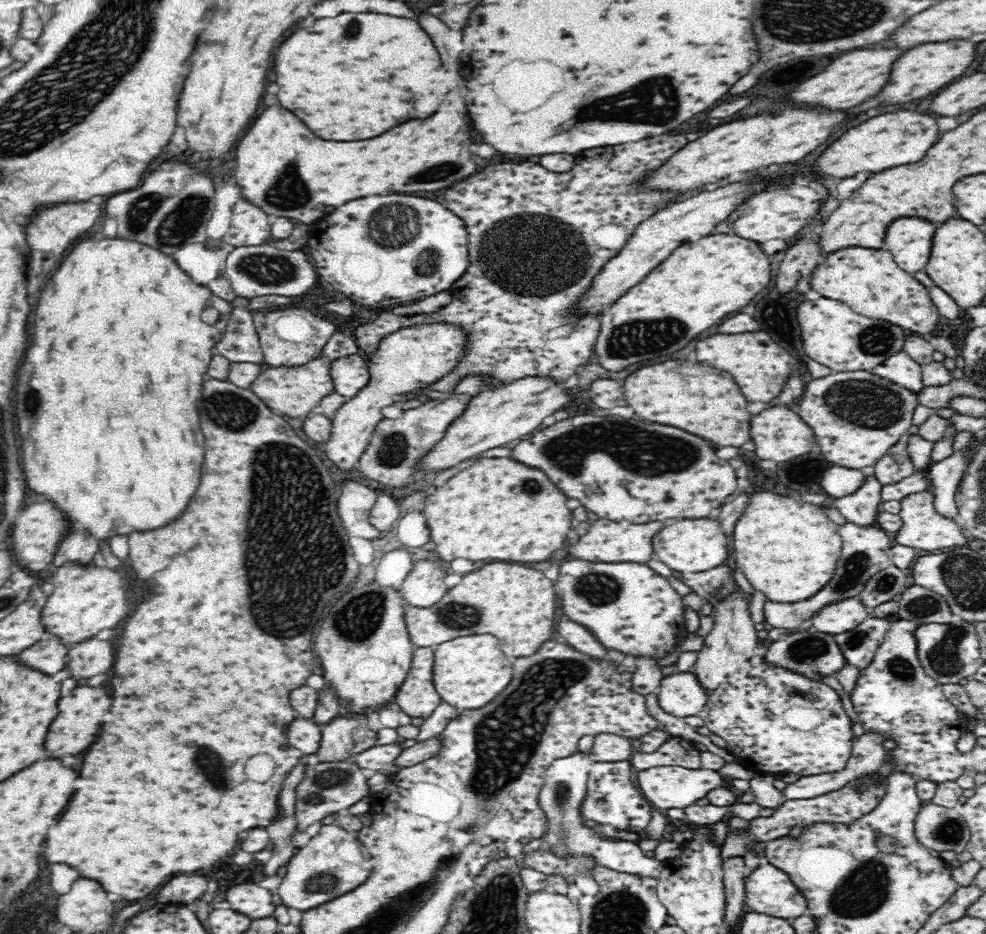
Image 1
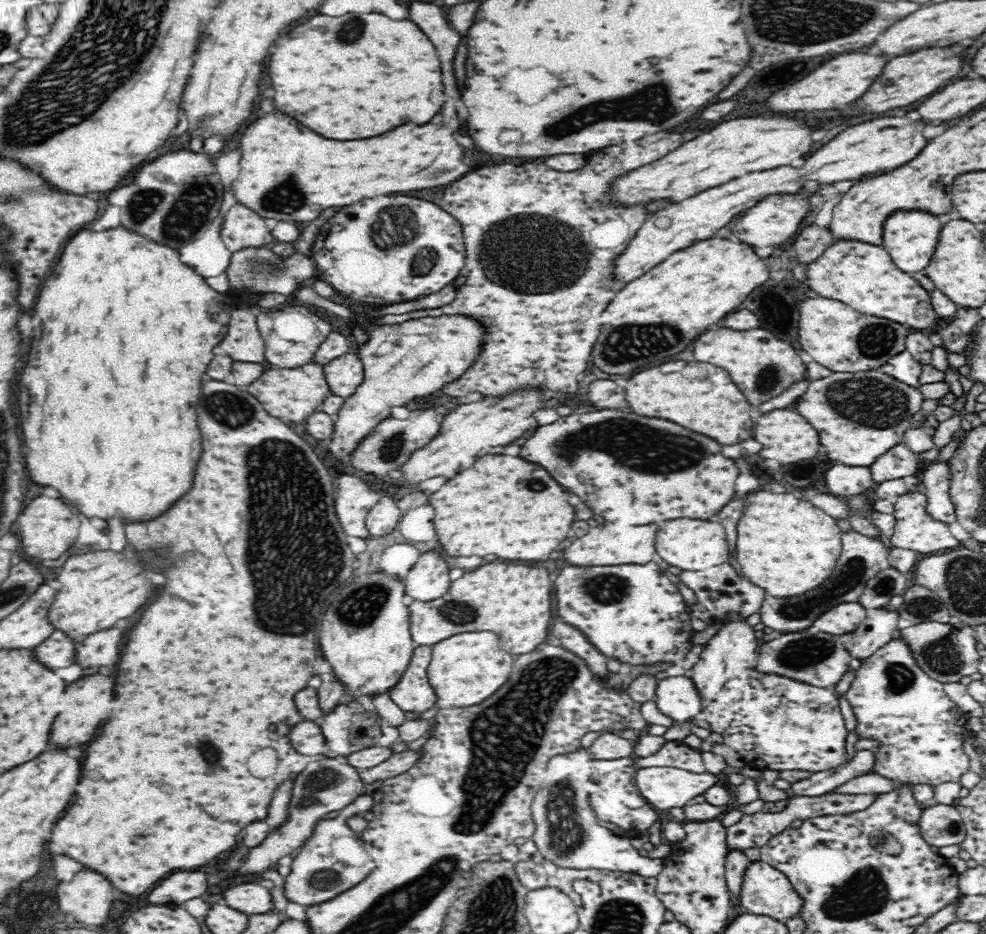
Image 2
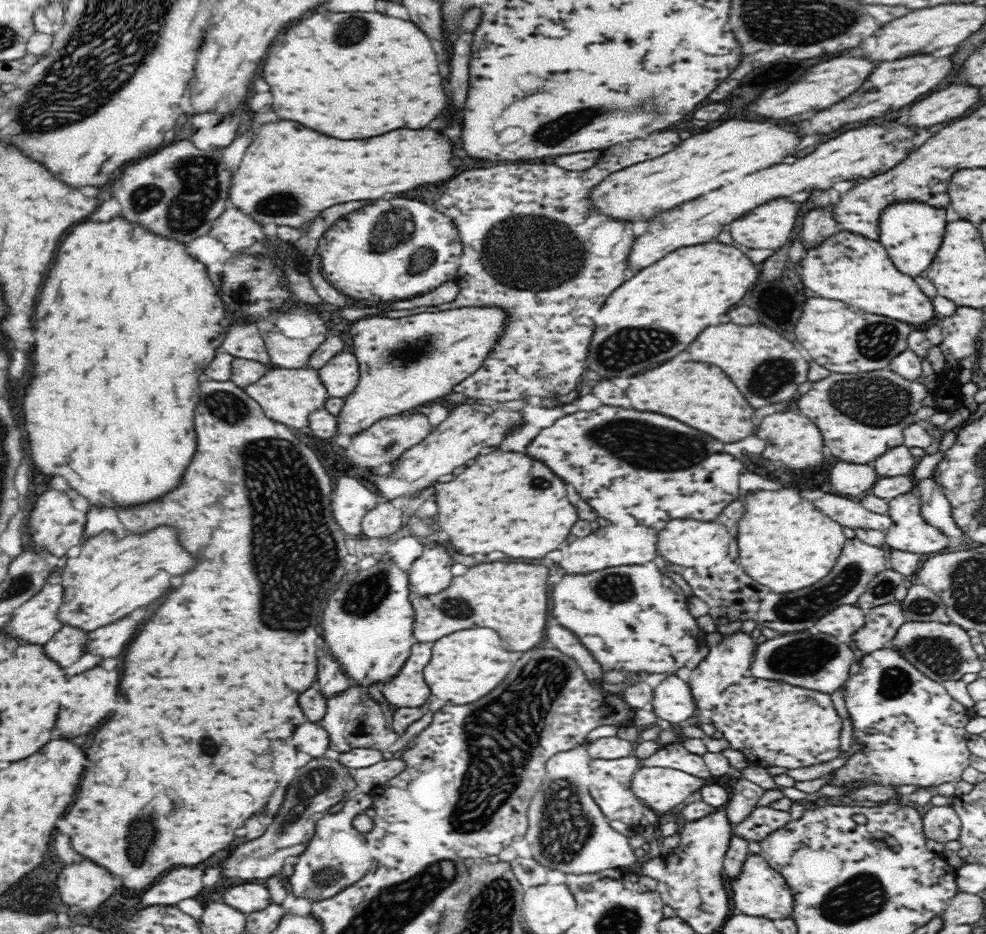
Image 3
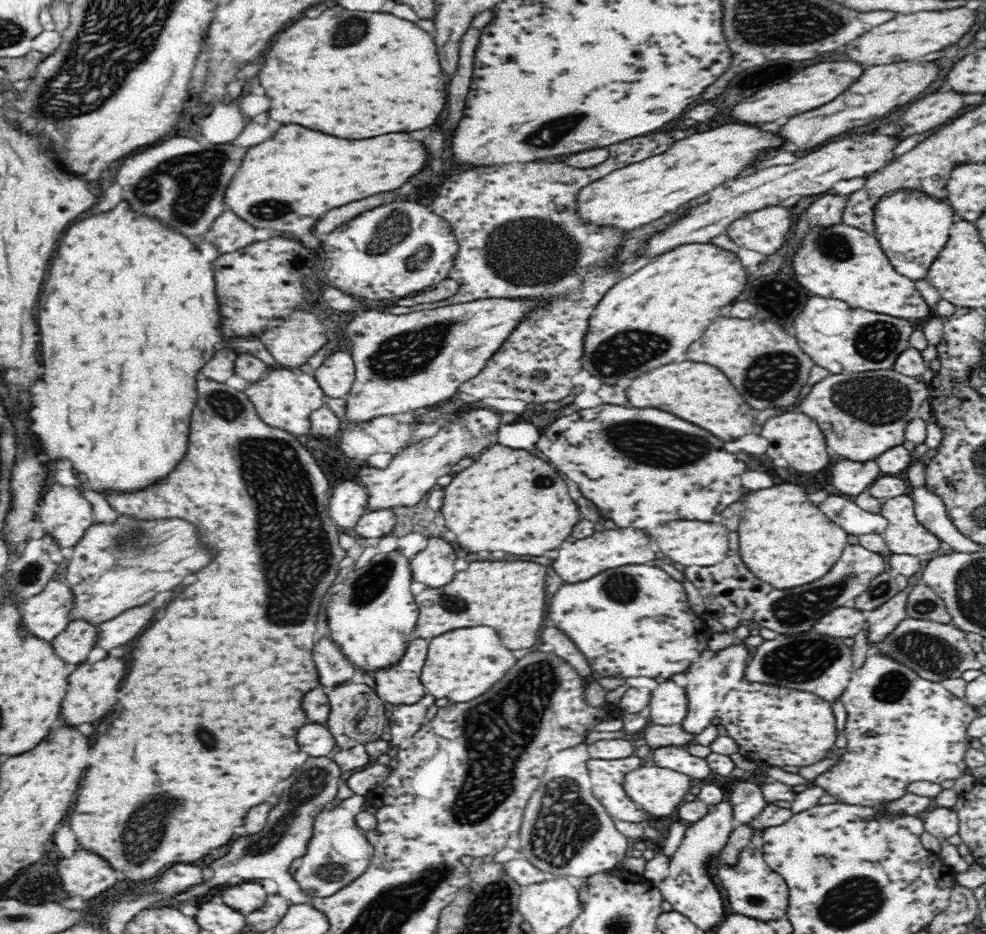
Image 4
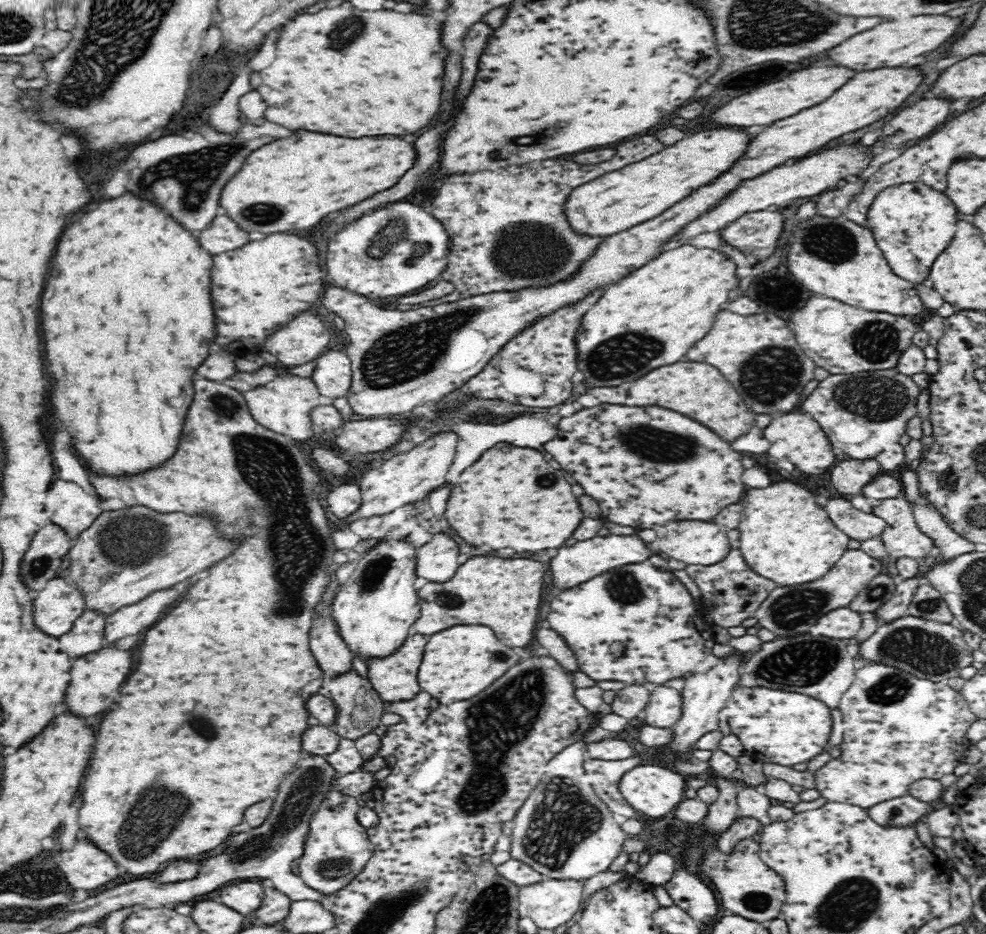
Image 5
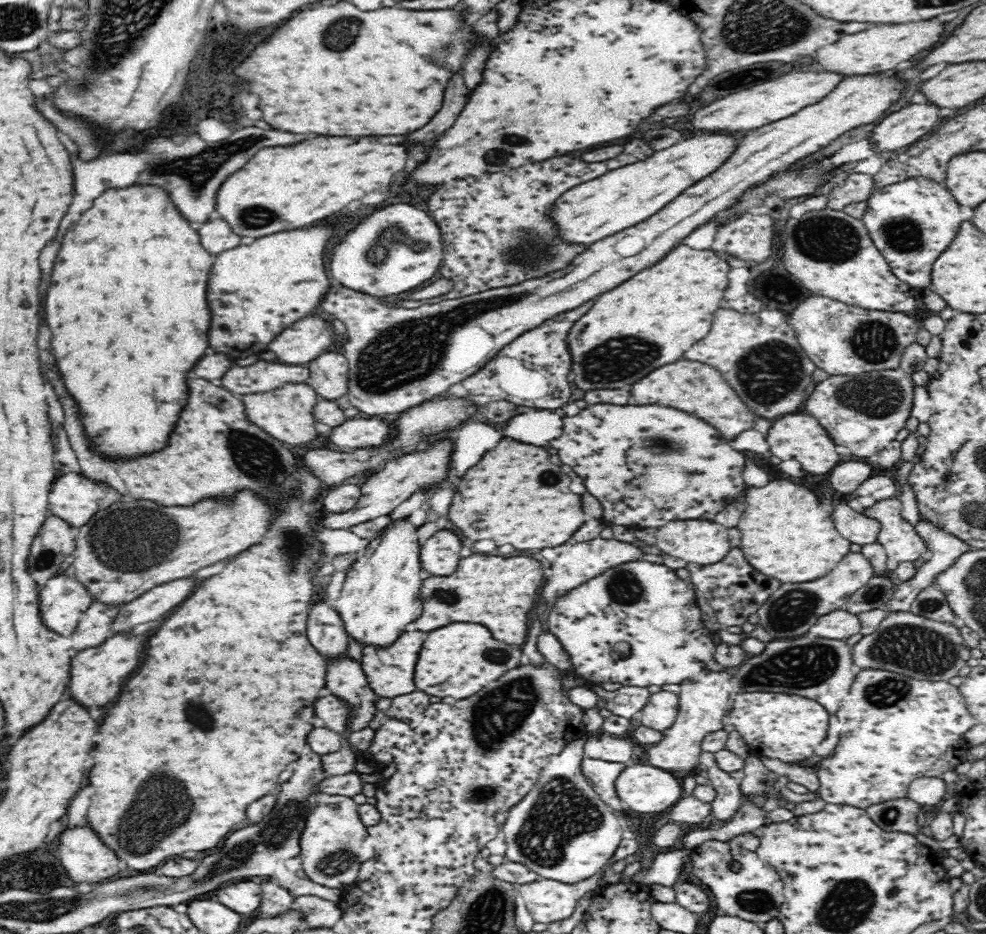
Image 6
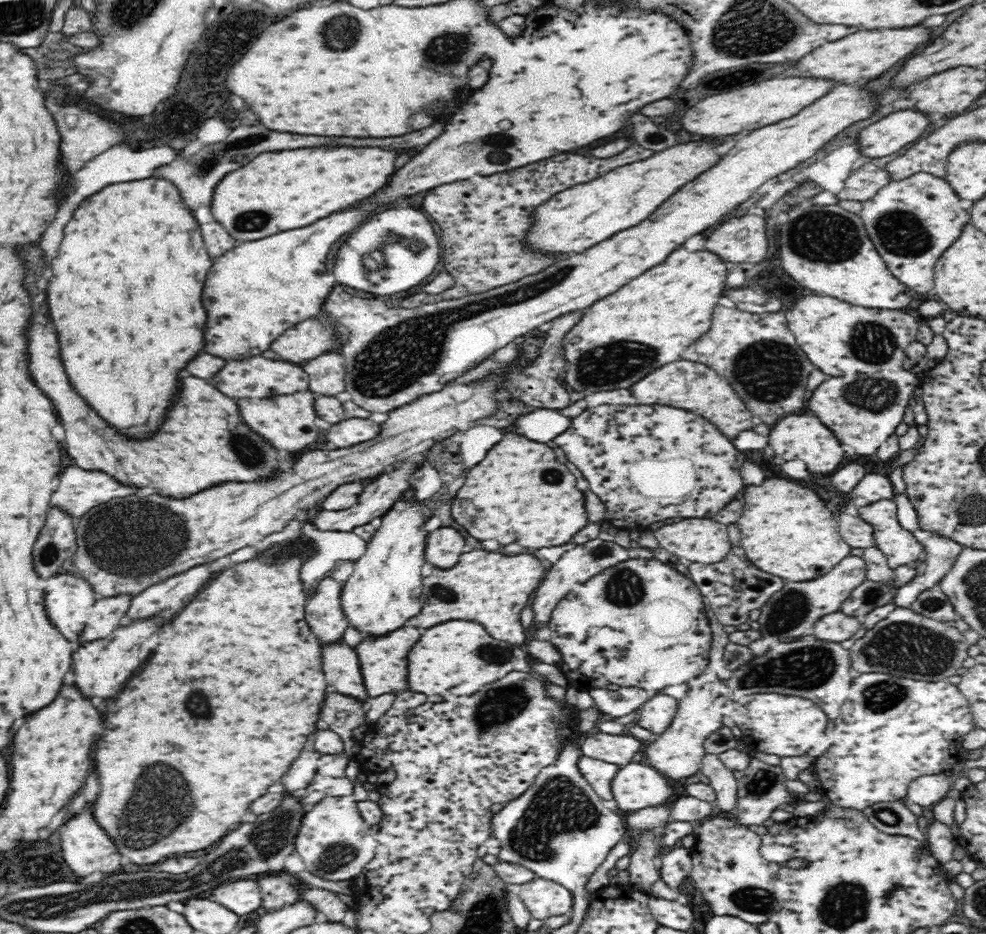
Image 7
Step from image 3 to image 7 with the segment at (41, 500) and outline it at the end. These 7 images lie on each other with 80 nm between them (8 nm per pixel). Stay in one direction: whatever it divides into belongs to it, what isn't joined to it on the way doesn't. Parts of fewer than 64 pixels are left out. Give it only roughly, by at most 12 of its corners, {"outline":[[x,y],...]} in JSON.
{"outline":[[65,464],[56,504],[75,519],[112,498],[142,489],[103,470]]}

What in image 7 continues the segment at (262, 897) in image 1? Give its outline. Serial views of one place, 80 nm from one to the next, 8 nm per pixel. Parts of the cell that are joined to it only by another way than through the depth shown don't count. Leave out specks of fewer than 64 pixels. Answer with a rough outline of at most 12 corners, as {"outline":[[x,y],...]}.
{"outline":[[256,881],[212,890],[218,904],[238,915],[262,906]]}

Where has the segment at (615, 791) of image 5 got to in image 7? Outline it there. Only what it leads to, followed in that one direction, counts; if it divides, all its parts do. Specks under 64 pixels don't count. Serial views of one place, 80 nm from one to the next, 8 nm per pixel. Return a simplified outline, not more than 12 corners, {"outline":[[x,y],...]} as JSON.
{"outline":[[584,755],[578,770],[597,796],[612,805],[619,766]]}

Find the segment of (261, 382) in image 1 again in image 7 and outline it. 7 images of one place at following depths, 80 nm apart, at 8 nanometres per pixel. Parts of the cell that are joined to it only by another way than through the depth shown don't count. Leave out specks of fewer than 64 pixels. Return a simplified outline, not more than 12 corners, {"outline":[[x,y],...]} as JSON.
{"outline":[[310,391],[236,400],[242,421],[276,450],[322,439]]}

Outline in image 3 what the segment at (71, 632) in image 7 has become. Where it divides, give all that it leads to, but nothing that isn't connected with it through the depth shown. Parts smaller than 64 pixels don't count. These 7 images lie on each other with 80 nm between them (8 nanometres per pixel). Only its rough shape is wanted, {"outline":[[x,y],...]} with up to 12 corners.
{"outline":[[46,583],[7,622],[9,636],[45,645],[63,626],[65,588]]}

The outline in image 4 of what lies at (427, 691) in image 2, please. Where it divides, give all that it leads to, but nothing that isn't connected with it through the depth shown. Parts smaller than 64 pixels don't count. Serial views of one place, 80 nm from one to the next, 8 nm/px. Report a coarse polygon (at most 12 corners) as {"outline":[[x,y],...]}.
{"outline":[[413,637],[398,662],[374,670],[382,700],[409,705],[420,676],[429,639]]}

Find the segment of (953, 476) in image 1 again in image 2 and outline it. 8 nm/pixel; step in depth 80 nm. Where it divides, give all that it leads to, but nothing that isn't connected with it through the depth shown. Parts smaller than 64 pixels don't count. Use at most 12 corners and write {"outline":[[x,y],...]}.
{"outline":[[946,462],[919,474],[926,511],[947,525],[956,521],[948,495]]}

